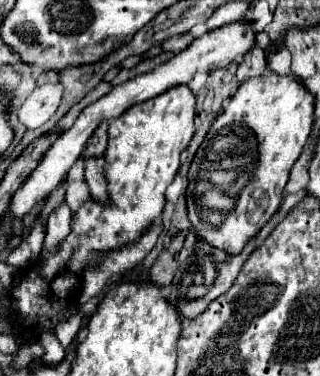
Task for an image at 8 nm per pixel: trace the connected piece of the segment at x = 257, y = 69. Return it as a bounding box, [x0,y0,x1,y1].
[238,46,266,82]

